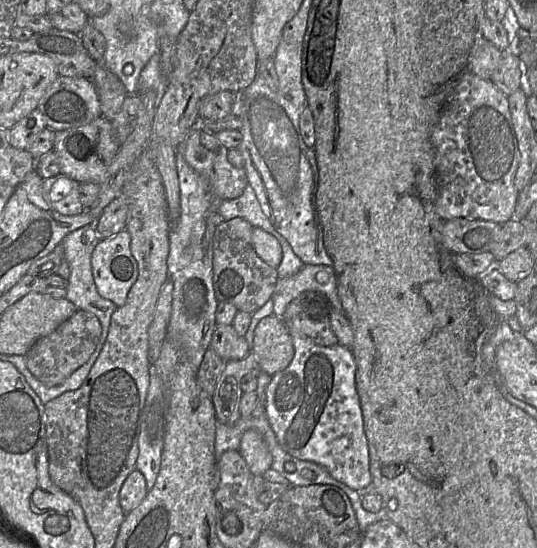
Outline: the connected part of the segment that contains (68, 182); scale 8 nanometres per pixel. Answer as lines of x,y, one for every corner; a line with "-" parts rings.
61,172
44,179
42,194
44,199
62,215
72,216
83,212
79,183

